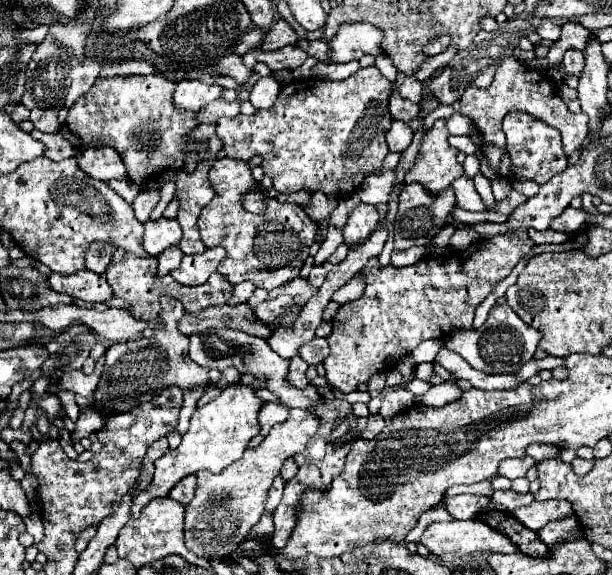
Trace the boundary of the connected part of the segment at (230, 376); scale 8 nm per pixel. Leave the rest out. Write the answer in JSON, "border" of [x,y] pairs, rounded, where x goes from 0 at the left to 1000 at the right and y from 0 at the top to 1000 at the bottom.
{"border":[[[368,642],[364,649],[361,649],[361,663],[358,666],[345,666],[345,670],[355,670],[355,673],[371,673],[374,666],[387,666],[391,663],[391,656],[394,656],[394,649],[387,649],[387,642]]]}

